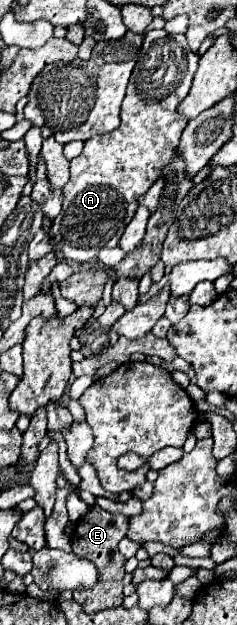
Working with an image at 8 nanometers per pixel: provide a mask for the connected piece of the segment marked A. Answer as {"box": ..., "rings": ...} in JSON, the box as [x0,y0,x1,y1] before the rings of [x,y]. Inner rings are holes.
{"box":[51,30,199,264],"rings":[[[149,30],[143,36],[139,60],[133,68],[127,94],[121,104],[121,126],[109,134],[93,136],[85,142],[83,152],[71,160],[71,180],[63,188],[63,208],[51,224],[51,240],[71,262],[85,264],[97,258],[101,248],[115,248],[125,226],[135,216],[139,196],[143,196],[155,180],[163,176],[163,168],[171,162],[179,144],[179,136],[187,120],[179,118],[177,104],[187,96],[199,56],[187,48],[185,34],[169,34],[167,30]]]}

